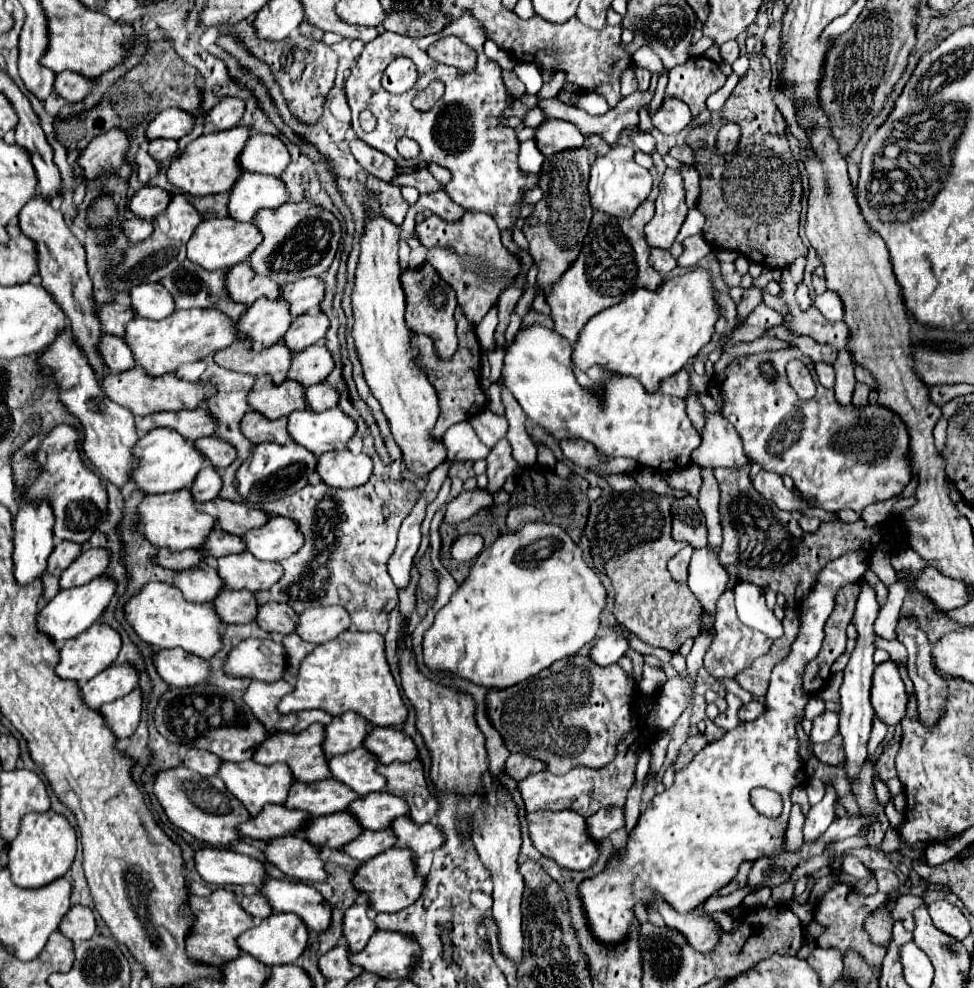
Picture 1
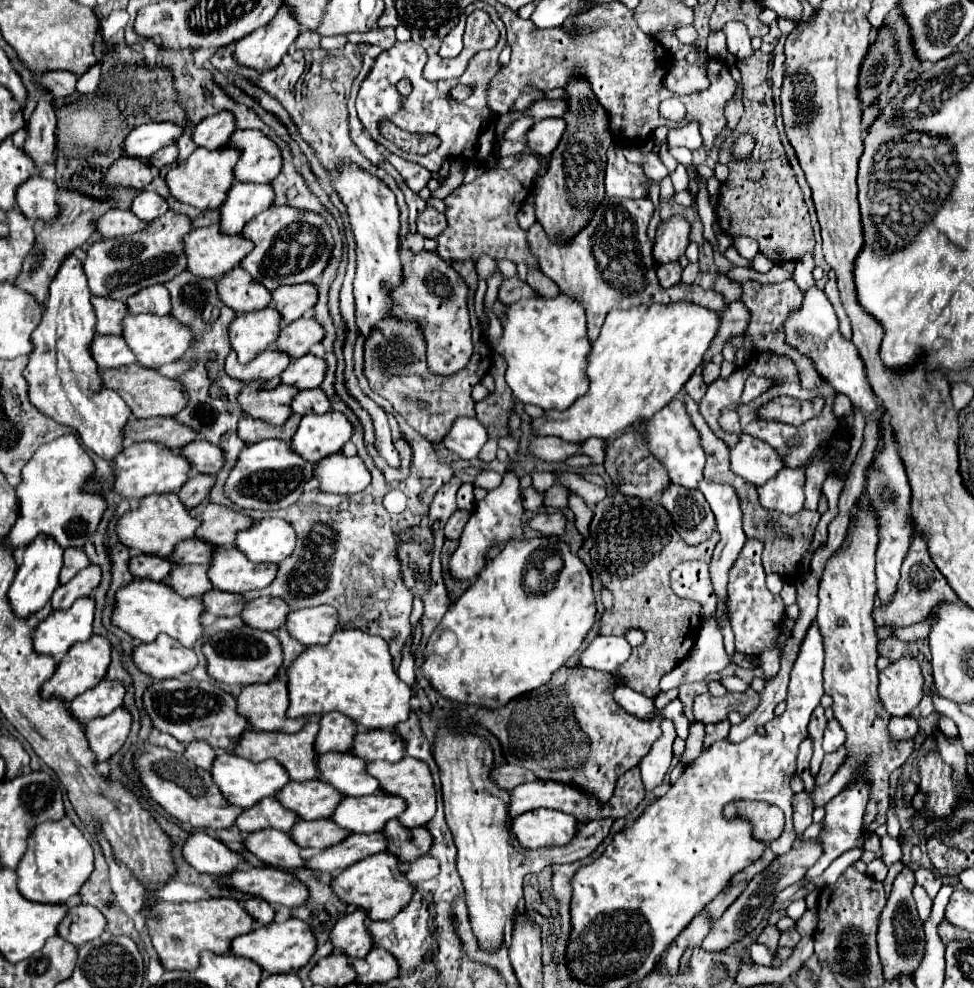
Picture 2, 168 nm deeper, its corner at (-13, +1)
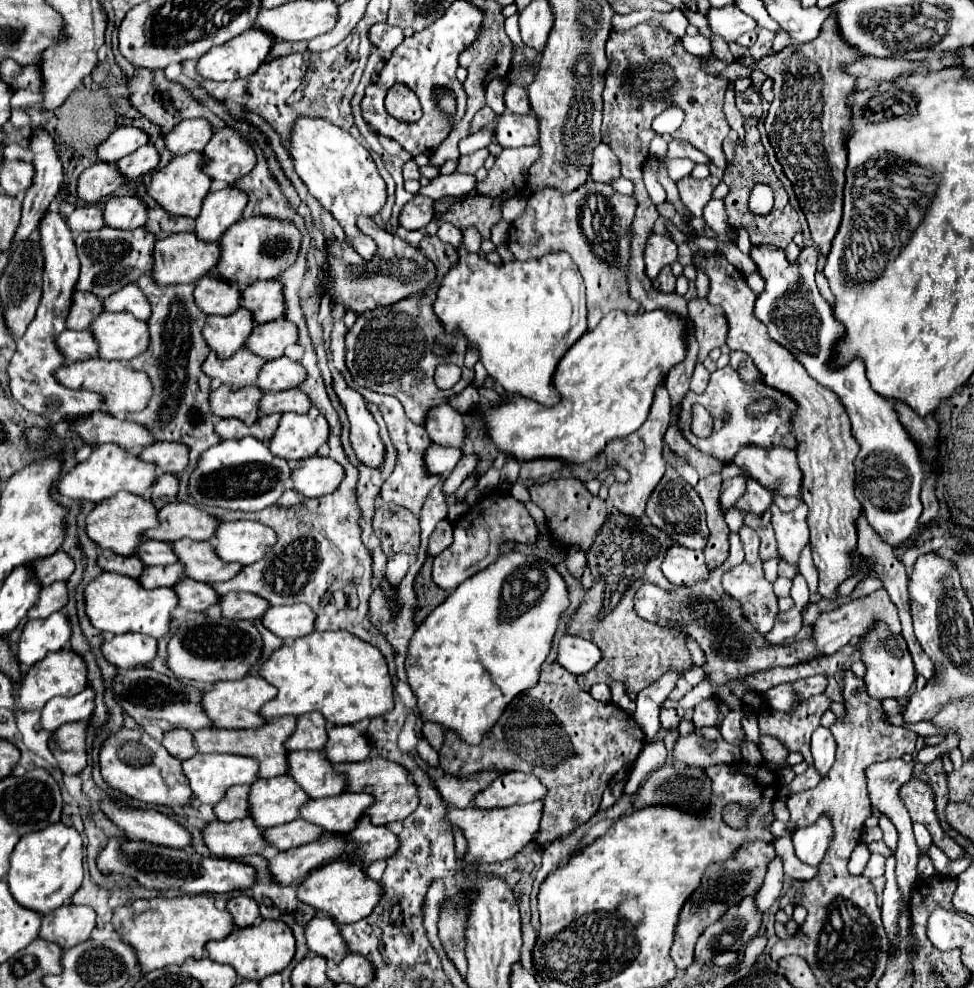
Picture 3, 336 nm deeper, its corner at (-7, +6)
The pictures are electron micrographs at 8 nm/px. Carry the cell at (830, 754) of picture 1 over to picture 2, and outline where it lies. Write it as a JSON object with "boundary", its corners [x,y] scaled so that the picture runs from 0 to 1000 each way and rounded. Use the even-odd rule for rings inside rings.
{"boundary":[[[862,755],[858,761],[846,765],[846,769],[844,769],[844,777],[842,777],[840,785],[838,785],[840,796],[842,796],[842,794],[848,794],[848,791],[858,783],[858,779],[864,775],[867,767],[869,767],[869,755]]]}

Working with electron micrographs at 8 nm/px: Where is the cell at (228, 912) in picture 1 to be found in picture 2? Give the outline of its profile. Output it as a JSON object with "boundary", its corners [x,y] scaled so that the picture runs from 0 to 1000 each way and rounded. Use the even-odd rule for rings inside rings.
{"boundary":[[[214,909],[201,913],[164,913],[146,923],[154,937],[154,949],[162,964],[162,970],[172,982],[201,982],[205,978],[205,964],[216,962],[220,966],[236,964],[236,955],[242,947],[248,947],[261,939],[261,929],[244,915],[242,909]]]}

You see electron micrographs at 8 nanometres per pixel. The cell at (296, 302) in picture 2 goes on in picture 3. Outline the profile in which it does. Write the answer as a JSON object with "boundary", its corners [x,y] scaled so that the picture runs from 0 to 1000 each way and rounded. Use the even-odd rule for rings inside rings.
{"boundary":[[[263,284],[248,295],[246,313],[255,313],[261,327],[275,327],[292,321],[290,288],[285,284]]]}

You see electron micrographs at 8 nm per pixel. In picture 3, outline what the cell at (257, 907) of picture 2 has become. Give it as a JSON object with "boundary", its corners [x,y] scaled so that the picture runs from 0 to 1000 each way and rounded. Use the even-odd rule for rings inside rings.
{"boundary":[[[253,906],[238,908],[232,914],[232,922],[238,926],[238,932],[242,938],[255,938],[255,936],[263,934],[267,928],[263,912],[259,908],[253,908]]]}

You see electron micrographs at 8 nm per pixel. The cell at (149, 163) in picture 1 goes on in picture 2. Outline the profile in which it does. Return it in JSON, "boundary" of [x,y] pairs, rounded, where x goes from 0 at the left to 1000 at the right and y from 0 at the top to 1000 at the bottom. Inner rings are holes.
{"boundary":[[[125,158],[113,168],[113,172],[107,180],[107,186],[111,186],[111,188],[136,188],[136,190],[146,192],[148,188],[152,188],[156,184],[156,180],[158,180],[158,170],[154,168],[152,162]]]}

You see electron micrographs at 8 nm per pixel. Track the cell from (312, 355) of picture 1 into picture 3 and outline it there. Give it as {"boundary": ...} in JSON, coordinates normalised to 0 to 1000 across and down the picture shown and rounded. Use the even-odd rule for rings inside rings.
{"boundary":[[[285,361],[271,367],[261,390],[269,398],[285,398],[308,390],[312,384],[314,384],[314,376],[306,365]]]}

